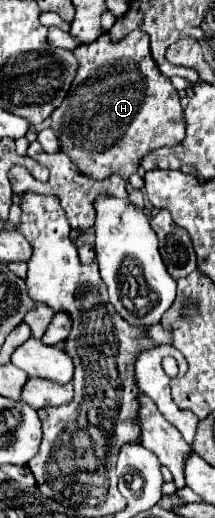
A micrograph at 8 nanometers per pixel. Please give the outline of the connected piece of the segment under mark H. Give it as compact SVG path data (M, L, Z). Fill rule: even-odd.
M105 31L97 41L83 43L73 51L79 69L75 71L75 81L67 97L59 109L51 113L51 129L57 133L61 151L73 157L79 173L95 179L107 179L119 173L119 177L127 181L137 173L147 153L181 141L185 125L177 89L171 85L171 79L155 69L149 49L149 37L143 31L133 31L117 43L113 43L111 35ZM77 149L103 151L75 155L73 151Z

